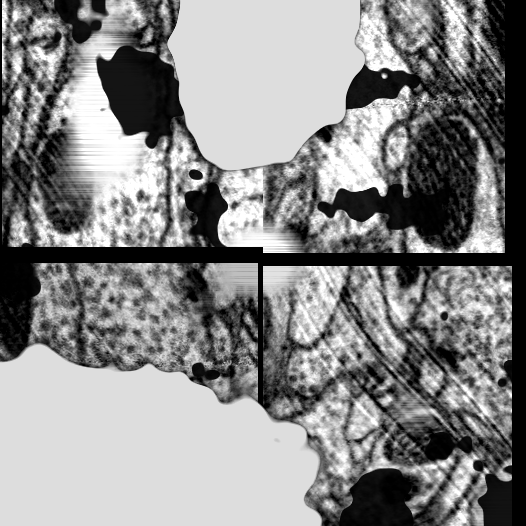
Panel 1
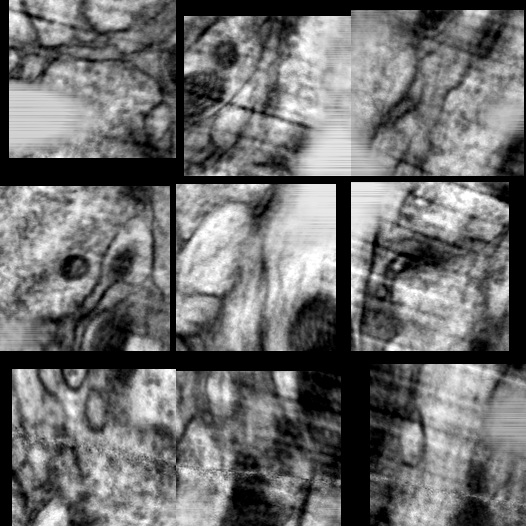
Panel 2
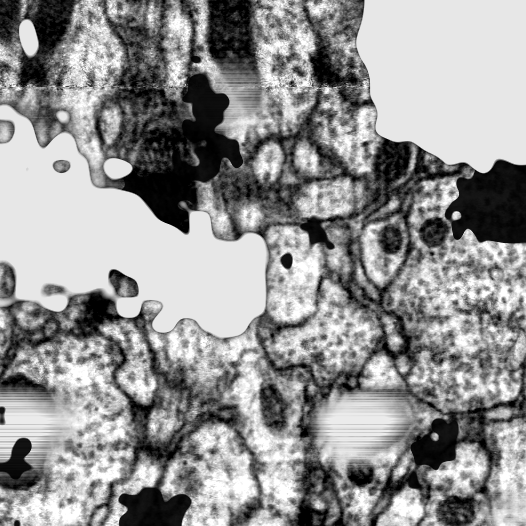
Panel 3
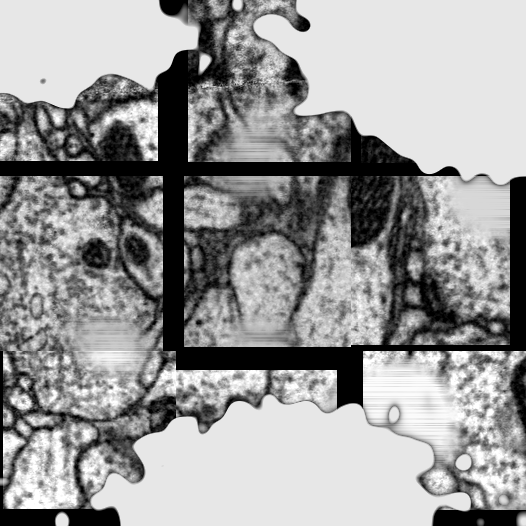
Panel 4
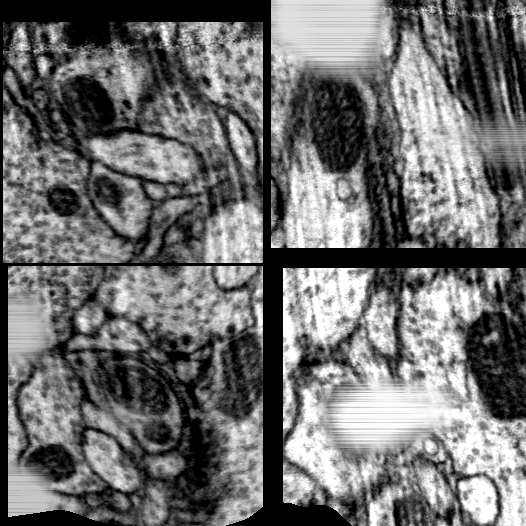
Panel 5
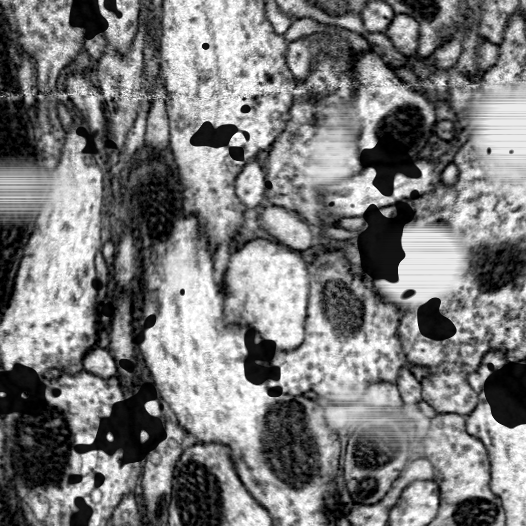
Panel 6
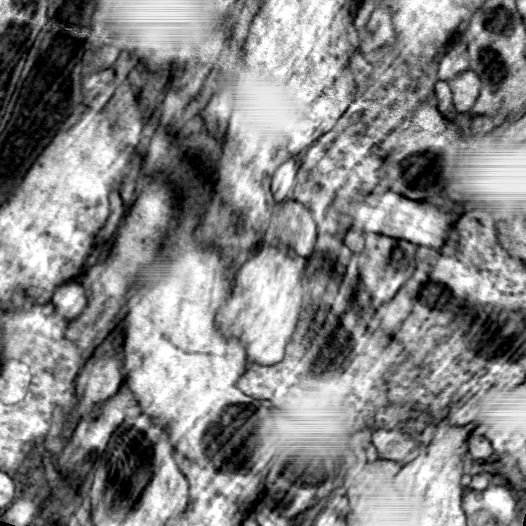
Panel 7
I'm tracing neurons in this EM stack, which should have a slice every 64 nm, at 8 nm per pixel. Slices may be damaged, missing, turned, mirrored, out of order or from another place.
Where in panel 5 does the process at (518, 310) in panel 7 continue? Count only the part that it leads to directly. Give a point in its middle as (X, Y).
(22, 257)

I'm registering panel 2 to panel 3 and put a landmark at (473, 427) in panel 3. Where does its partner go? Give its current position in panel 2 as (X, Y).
(101, 43)

